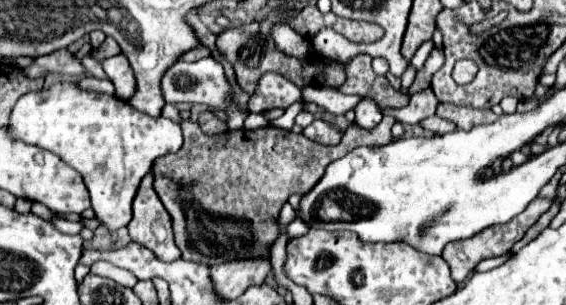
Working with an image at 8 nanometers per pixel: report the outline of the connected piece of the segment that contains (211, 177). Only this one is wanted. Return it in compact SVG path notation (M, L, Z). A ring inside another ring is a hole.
M383 116L379 126L373 130L365 130L359 124L351 124L341 142L337 146L325 146L319 142L313 142L305 138L303 134L279 130L273 126L265 126L261 130L249 132L223 132L217 136L207 136L201 132L199 124L193 120L183 120L183 146L175 154L161 156L159 160L153 162L153 174L155 174L155 192L159 194L163 206L167 208L171 222L173 222L173 234L175 234L175 244L183 252L183 260L191 262L203 262L203 264L221 264L227 260L243 260L243 258L253 258L253 256L263 256L267 254L267 246L275 242L279 236L279 226L275 218L279 216L283 204L291 194L305 196L311 192L311 188L323 178L325 168L343 158L347 152L359 146L385 146L393 140L391 136L391 126L395 124L393 116ZM261 200L265 202L265 216L259 214Z

